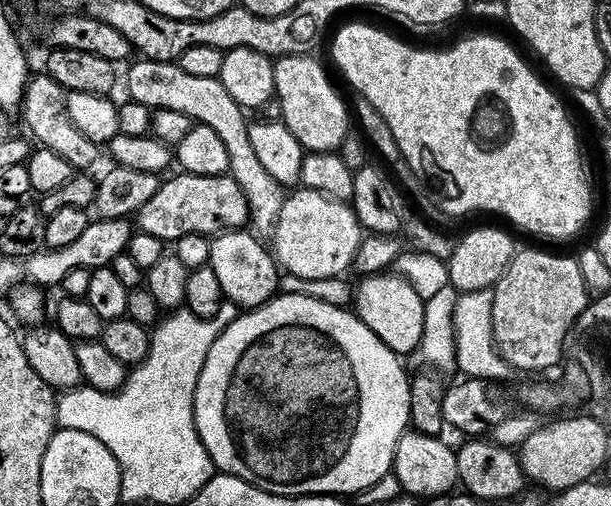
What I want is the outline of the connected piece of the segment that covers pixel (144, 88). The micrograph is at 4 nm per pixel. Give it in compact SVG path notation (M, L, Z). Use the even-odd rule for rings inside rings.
M144 57L136 60L138 63L130 62L128 64L129 72L124 72L123 87L127 92L128 98L139 101L139 105L147 105L150 109L175 109L178 113L187 113L187 117L191 117L194 124L202 123L207 125L207 129L215 129L216 135L223 140L223 145L227 145L227 161L229 162L228 174L239 185L239 189L243 189L243 195L247 197L247 205L249 206L248 226L254 235L258 237L272 236L275 229L275 221L279 217L279 209L283 209L286 188L281 186L279 181L275 181L275 177L271 177L271 173L267 173L267 169L263 169L263 164L258 160L256 153L251 146L251 137L247 137L247 129L250 120L245 119L247 115L246 108L241 107L235 97L231 97L231 93L227 93L227 89L223 89L220 78L212 79L211 77L194 77L192 73L186 73L182 67L175 63L164 63L163 61L151 61Z

